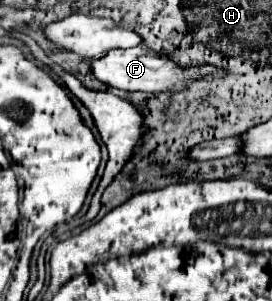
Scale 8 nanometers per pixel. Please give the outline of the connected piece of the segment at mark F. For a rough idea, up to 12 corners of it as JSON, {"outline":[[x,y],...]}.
{"outline":[[145,47],[111,49],[89,63],[105,85],[169,91],[215,67],[181,69]]}

